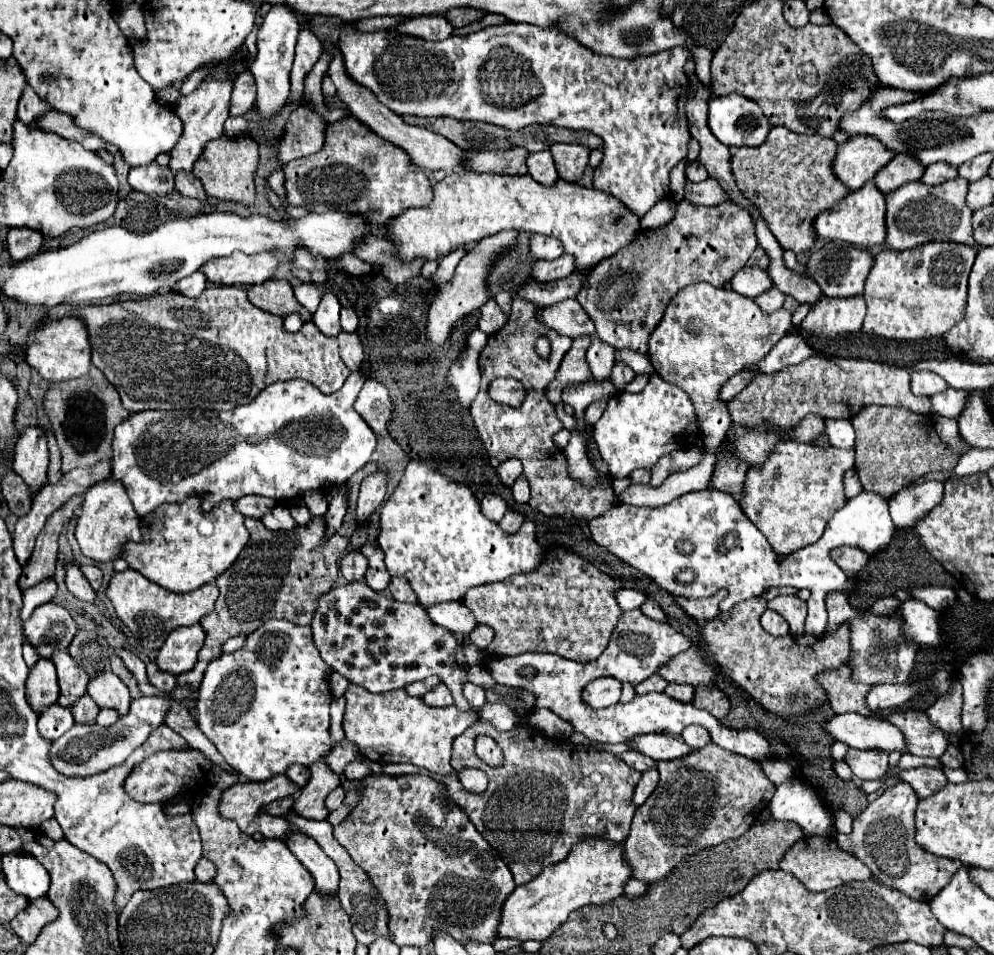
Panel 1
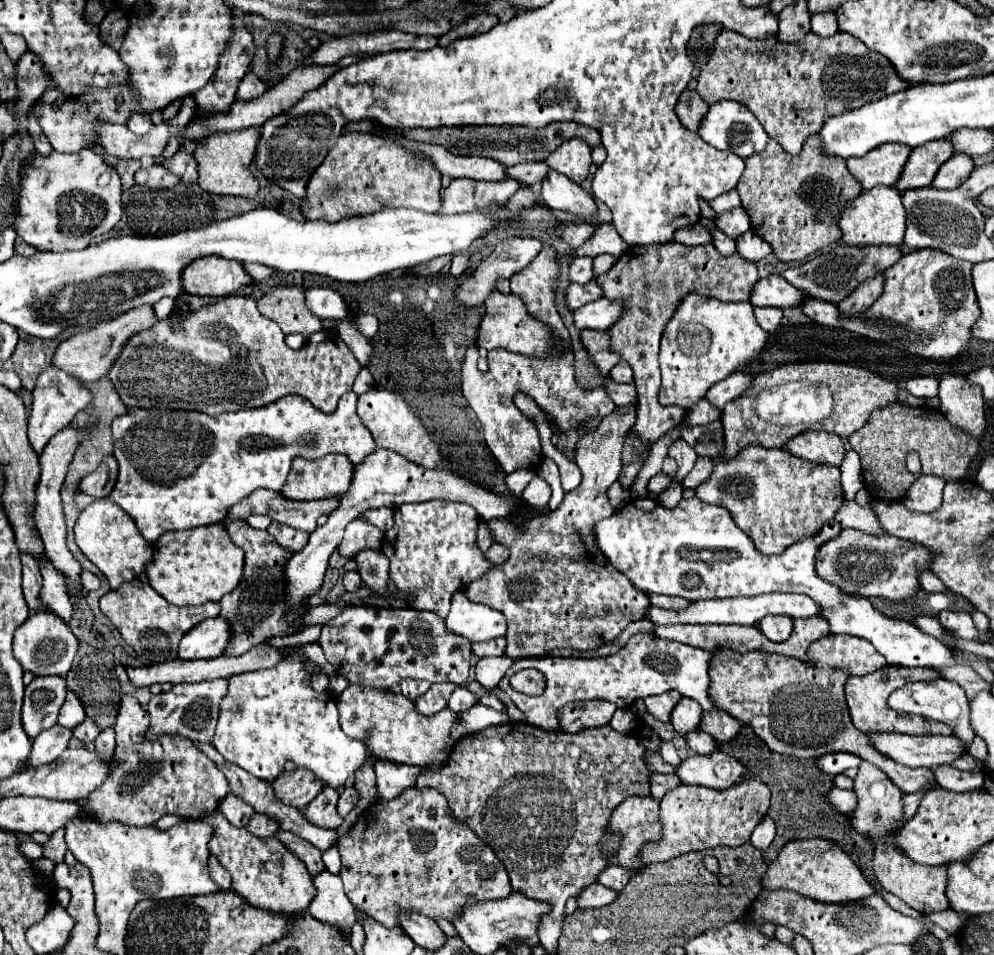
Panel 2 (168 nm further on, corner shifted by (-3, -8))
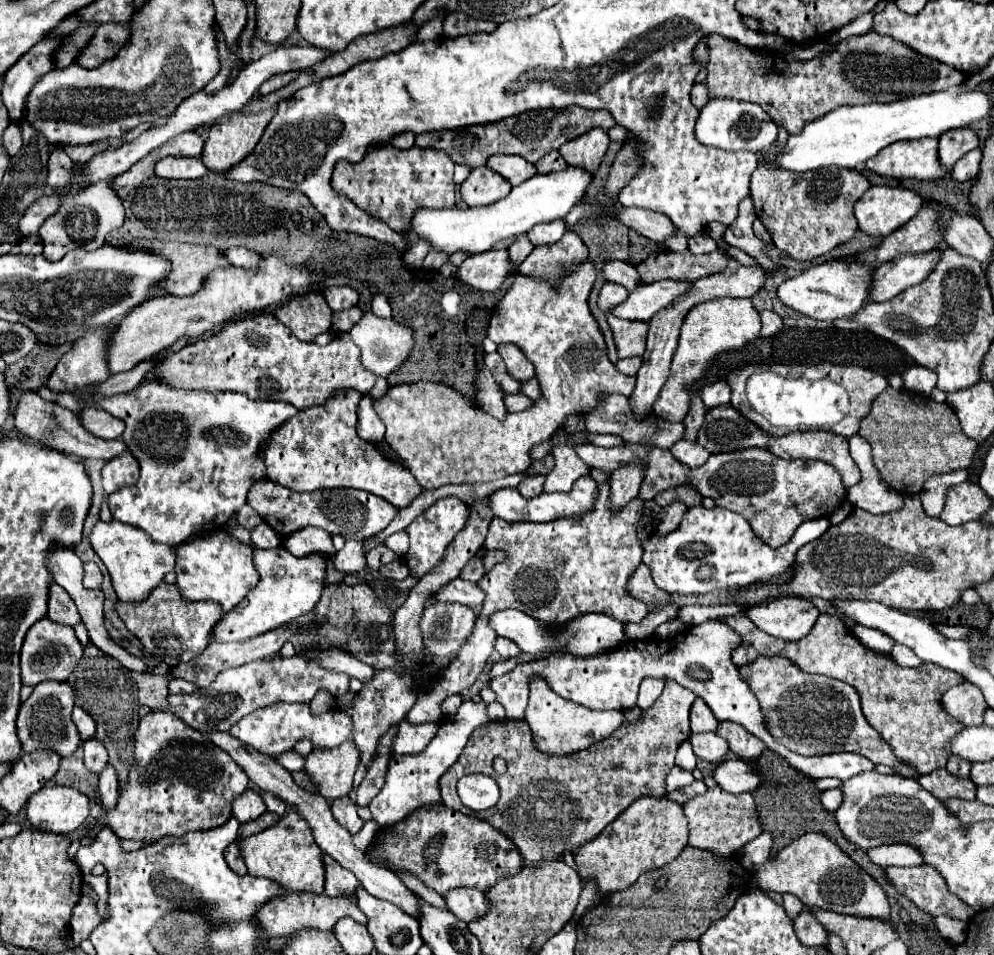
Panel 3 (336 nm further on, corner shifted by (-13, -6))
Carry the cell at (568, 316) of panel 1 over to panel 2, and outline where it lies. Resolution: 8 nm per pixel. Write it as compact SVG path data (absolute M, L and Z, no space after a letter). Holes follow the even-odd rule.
M606 298L594 300L582 308L574 310L574 326L578 330L608 330L622 314L622 304L614 304Z

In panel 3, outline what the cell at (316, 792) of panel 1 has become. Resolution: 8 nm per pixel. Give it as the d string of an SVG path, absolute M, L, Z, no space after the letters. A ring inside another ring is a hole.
M346 796L346 798L338 798L332 802L332 814L334 818L350 832L356 834L362 830L364 822L360 820L360 816L356 814L356 804Z

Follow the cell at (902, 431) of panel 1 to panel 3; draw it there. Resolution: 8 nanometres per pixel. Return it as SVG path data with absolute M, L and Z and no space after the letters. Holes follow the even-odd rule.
M890 386L872 404L874 406L872 406L870 414L866 418L862 418L862 422L860 422L858 434L870 442L874 464L880 470L882 478L888 482L888 486L892 486L894 490L904 492L904 494L918 494L930 476L946 474L946 472L954 472L954 470L970 466L978 444L962 432L962 428L958 424L958 416L946 402L940 404L928 396L908 394L908 390L896 390Z

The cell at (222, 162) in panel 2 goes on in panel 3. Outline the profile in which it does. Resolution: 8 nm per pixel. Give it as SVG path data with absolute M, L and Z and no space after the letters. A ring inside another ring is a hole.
M276 108L260 112L260 114L244 114L244 112L236 112L220 122L216 122L210 130L208 130L208 140L206 140L206 156L202 152L202 162L206 164L208 170L222 174L228 168L236 166L240 160L244 160L252 148L258 144L258 140L264 134L264 128L268 126L268 122L272 120L272 116L276 114Z

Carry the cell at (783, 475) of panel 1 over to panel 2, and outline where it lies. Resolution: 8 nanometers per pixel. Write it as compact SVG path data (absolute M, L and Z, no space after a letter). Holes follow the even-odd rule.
M748 446L746 452L742 452L736 460L720 462L718 458L714 458L714 464L716 466L712 476L702 486L696 488L696 496L708 504L718 504L730 510L738 528L742 528L754 540L756 548L762 554L782 554L786 548L790 548L790 544L798 544L798 540L814 536L814 532L820 532L826 520L834 518L834 514L844 502L838 466L802 460L784 448L766 450L762 446Z

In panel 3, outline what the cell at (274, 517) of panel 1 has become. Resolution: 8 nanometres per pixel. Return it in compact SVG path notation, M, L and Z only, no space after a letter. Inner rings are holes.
M320 528L298 530L284 540L284 546L290 554L294 554L298 558L310 556L310 554L320 554L320 556L332 560L336 556L332 536L326 530L320 530Z

